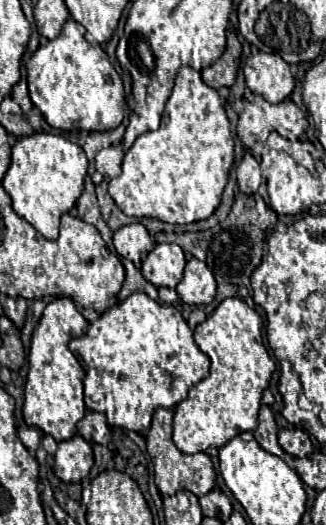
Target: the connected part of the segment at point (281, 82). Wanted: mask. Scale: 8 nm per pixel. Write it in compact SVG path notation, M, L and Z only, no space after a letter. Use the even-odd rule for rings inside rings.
M253 54L245 62L243 74L251 92L263 96L271 104L285 100L295 88L289 64L279 54Z

